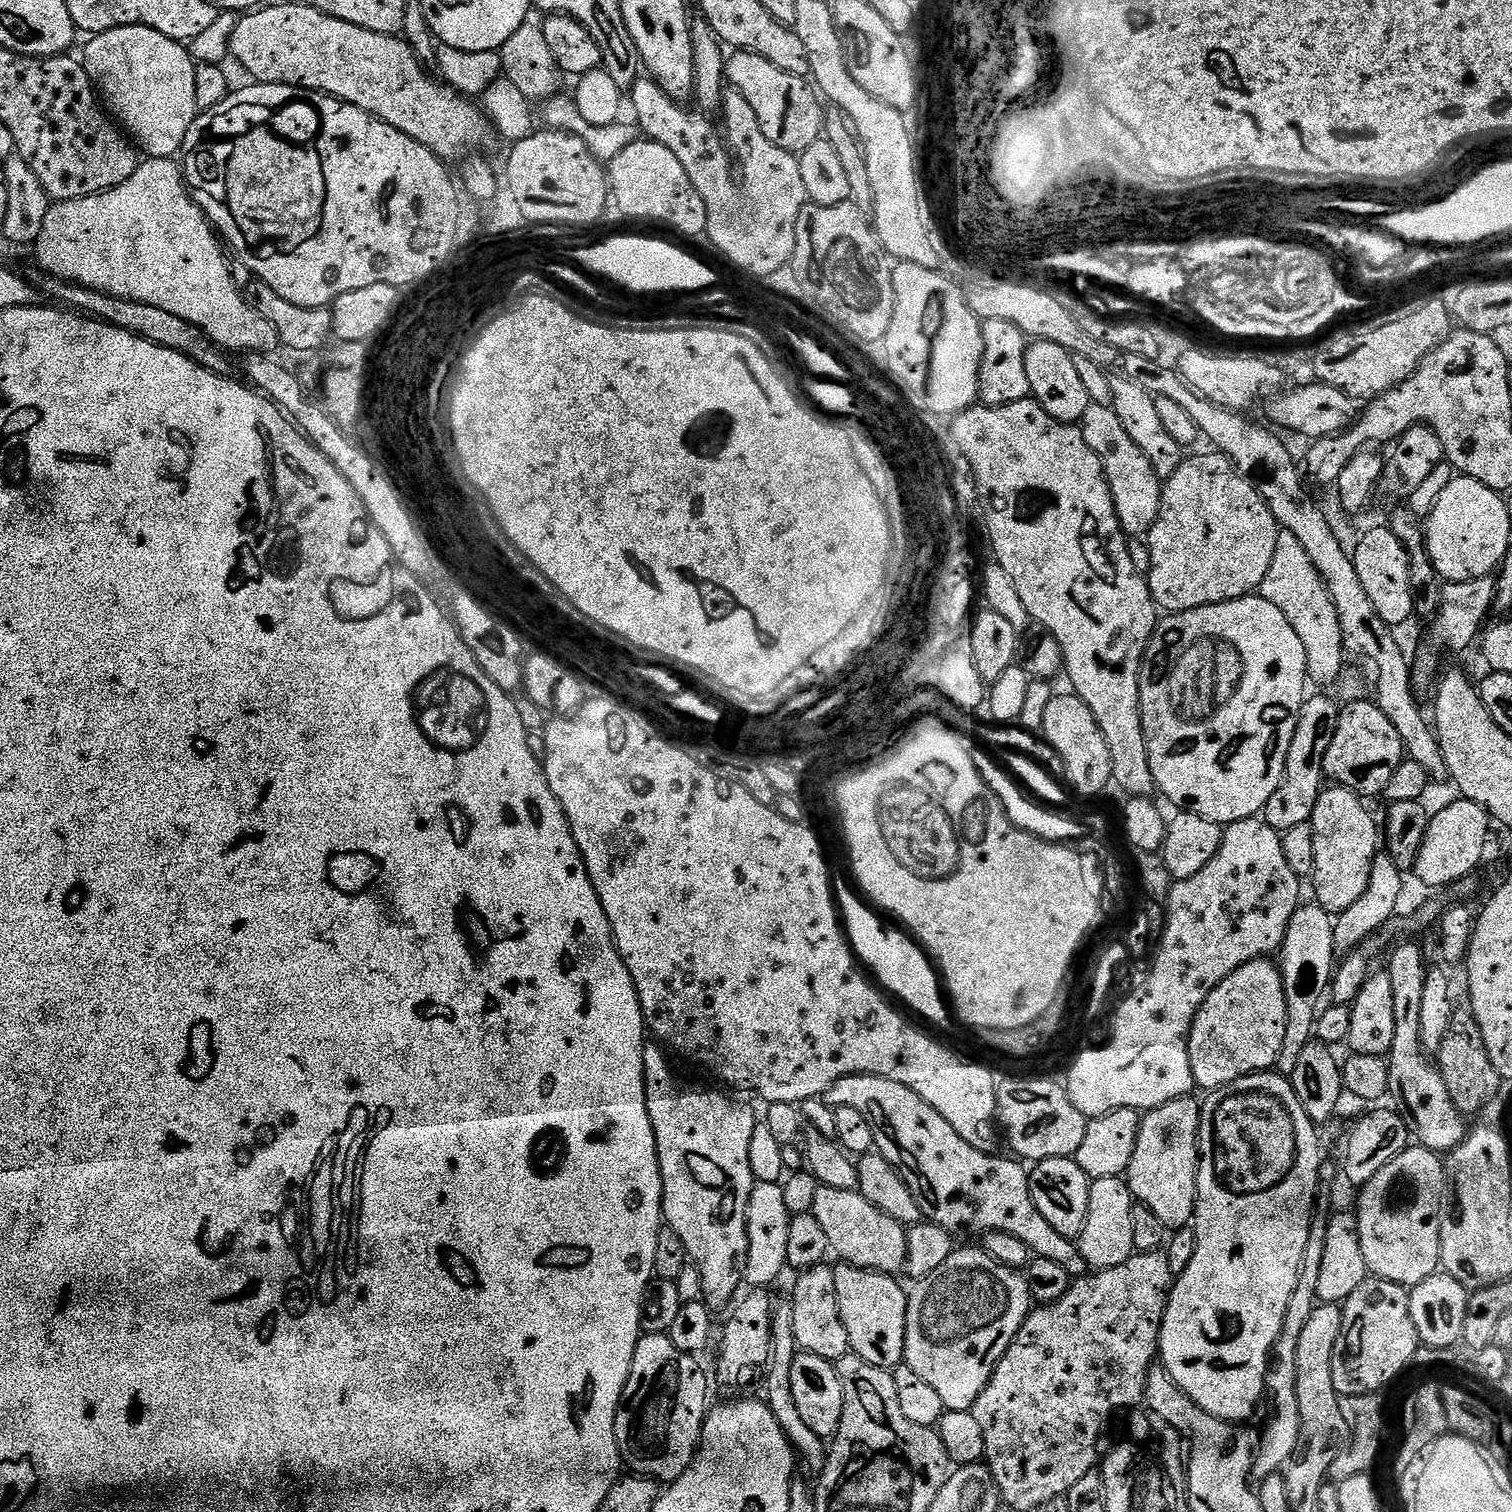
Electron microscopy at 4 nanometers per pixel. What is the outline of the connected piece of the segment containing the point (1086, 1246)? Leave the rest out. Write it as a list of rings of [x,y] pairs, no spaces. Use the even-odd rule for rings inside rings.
[[[1111,1176],[1092,1181],[1090,1210],[1086,1214],[1086,1226],[1078,1238],[1080,1253],[1086,1258],[1089,1269],[1122,1266],[1122,1262],[1126,1262],[1134,1254],[1134,1229],[1130,1222],[1133,1203],[1127,1179]]]

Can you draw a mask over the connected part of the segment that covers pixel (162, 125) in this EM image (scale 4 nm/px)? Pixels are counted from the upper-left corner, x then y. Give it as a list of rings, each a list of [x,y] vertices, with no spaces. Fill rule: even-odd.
[[[137,24],[97,32],[89,40],[92,41],[84,48],[82,63],[86,74],[92,79],[92,86],[99,99],[114,117],[115,123],[127,133],[131,143],[145,157],[158,160],[175,157],[183,149],[186,134],[198,115],[194,102],[194,74],[197,63],[193,60],[191,51],[181,41],[171,40],[166,38],[166,34],[158,34],[158,30],[150,30]]]

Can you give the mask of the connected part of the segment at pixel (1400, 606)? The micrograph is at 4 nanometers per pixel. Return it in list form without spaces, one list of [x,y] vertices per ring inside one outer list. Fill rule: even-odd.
[[[1391,527],[1372,529],[1363,533],[1357,542],[1356,552],[1351,555],[1357,568],[1359,581],[1370,598],[1382,622],[1389,626],[1404,624],[1417,611],[1417,597],[1412,583],[1412,561],[1404,544],[1392,533]]]

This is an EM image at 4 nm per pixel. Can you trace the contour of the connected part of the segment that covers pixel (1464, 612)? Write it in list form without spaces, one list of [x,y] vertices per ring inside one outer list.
[[[1491,575],[1483,576],[1481,580],[1467,580],[1457,584],[1448,582],[1439,591],[1440,607],[1431,617],[1432,625],[1428,628],[1428,637],[1425,638],[1424,645],[1417,650],[1416,660],[1414,658],[1411,661],[1412,687],[1420,694],[1433,691],[1442,672],[1440,655],[1443,652],[1464,652],[1472,643],[1472,647],[1477,643],[1485,627],[1484,619],[1487,618],[1488,611],[1493,611],[1496,603],[1496,578]]]

